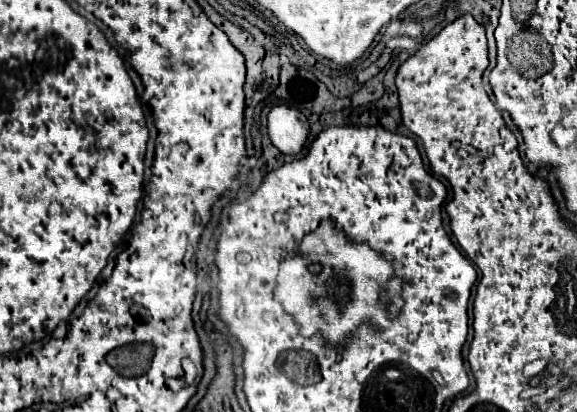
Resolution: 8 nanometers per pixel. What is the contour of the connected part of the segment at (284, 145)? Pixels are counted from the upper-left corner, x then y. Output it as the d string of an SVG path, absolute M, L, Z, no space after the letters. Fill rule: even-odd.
M278 104L268 112L268 136L282 154L296 154L302 150L308 136L308 120L292 106Z

